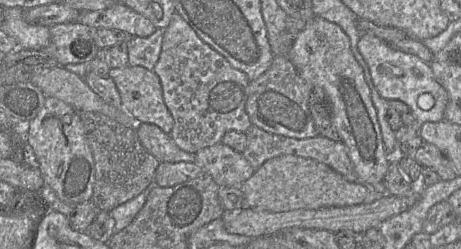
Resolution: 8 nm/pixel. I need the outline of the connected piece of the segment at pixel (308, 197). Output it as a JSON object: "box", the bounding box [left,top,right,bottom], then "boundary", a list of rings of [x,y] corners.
{"box":[241,154,367,212],"boundary":[[[289,154],[267,160],[242,184],[241,190],[245,207],[270,212],[358,205],[367,195],[362,182],[349,182],[321,162]]]}

